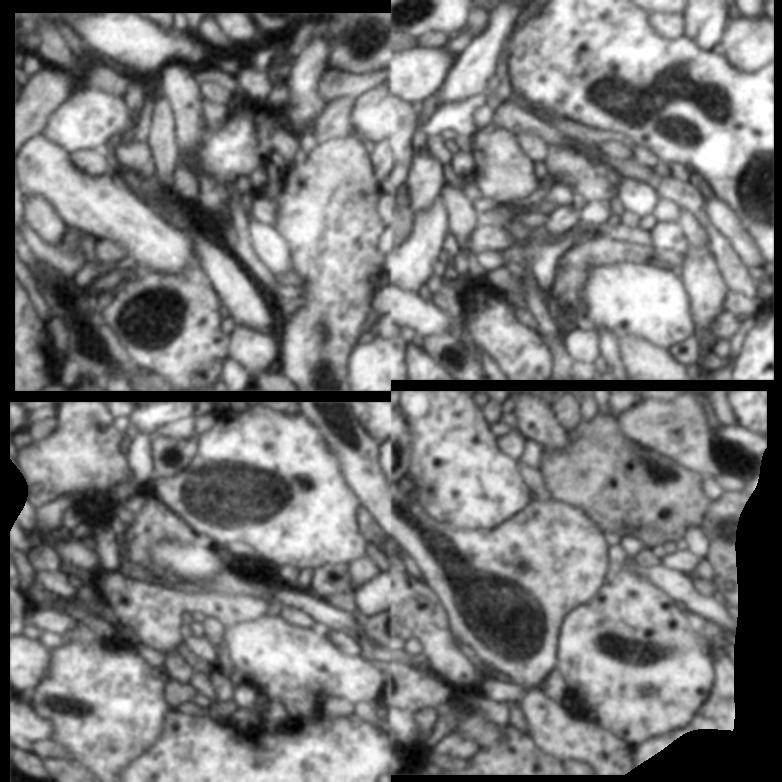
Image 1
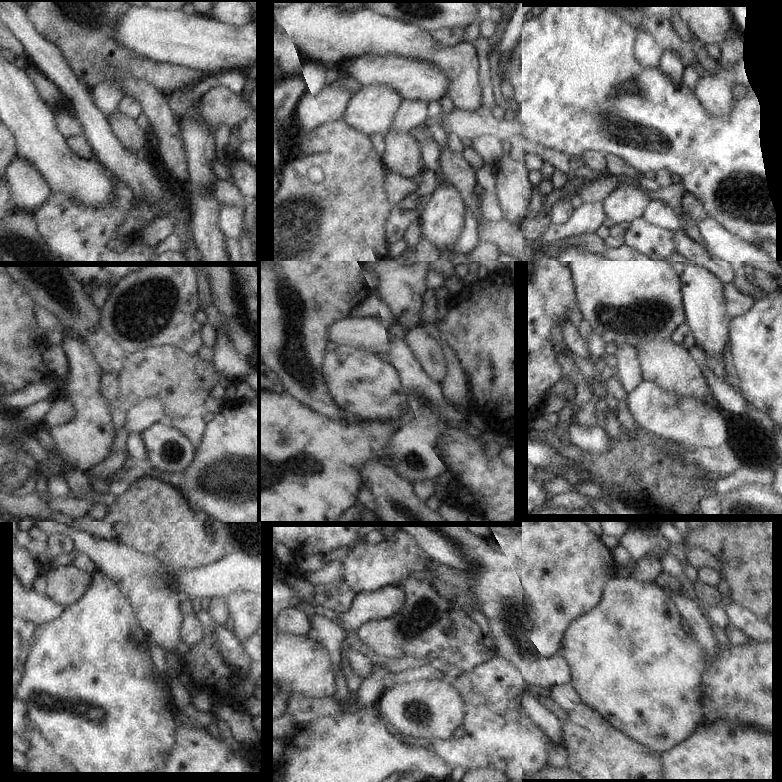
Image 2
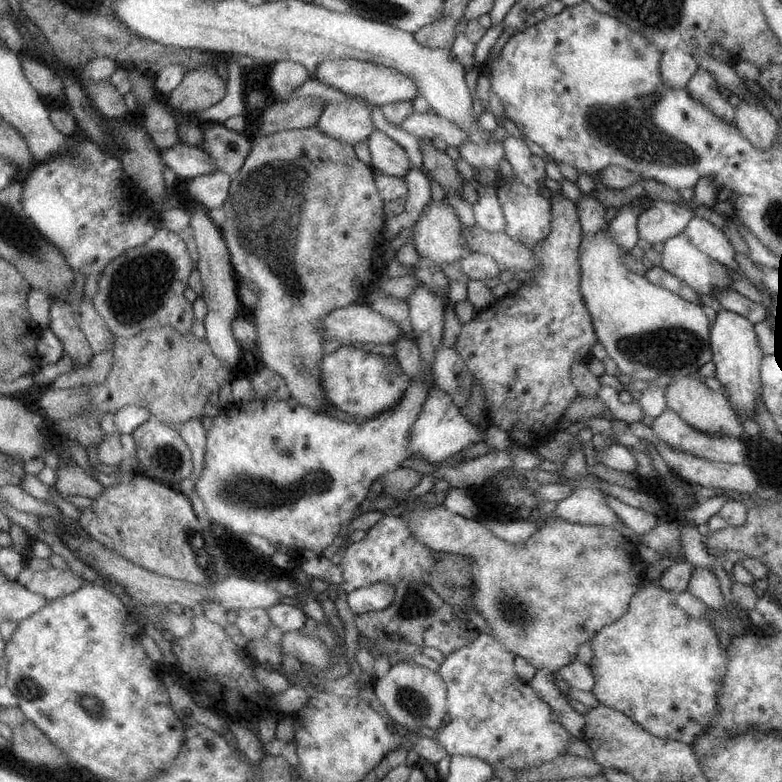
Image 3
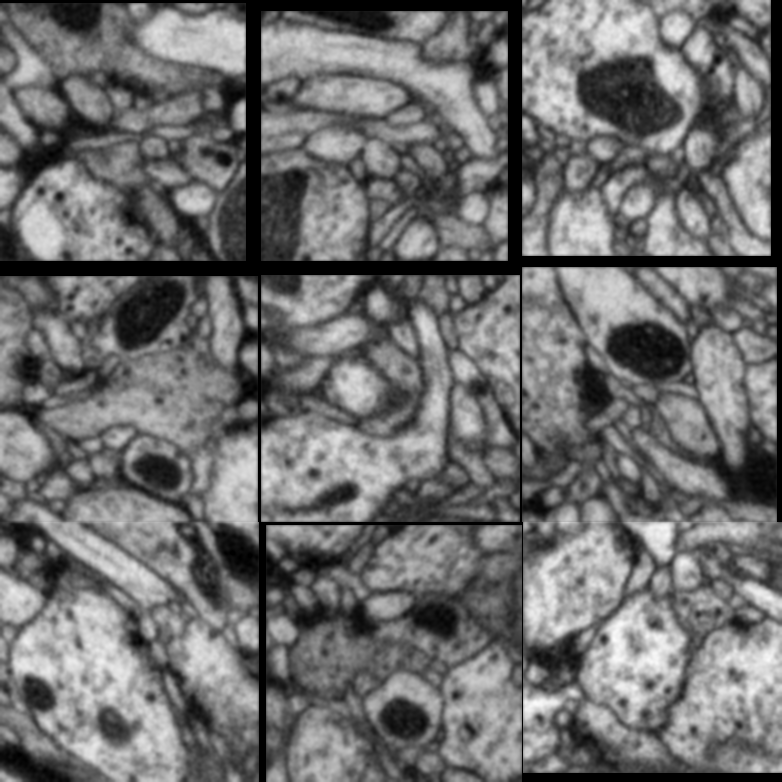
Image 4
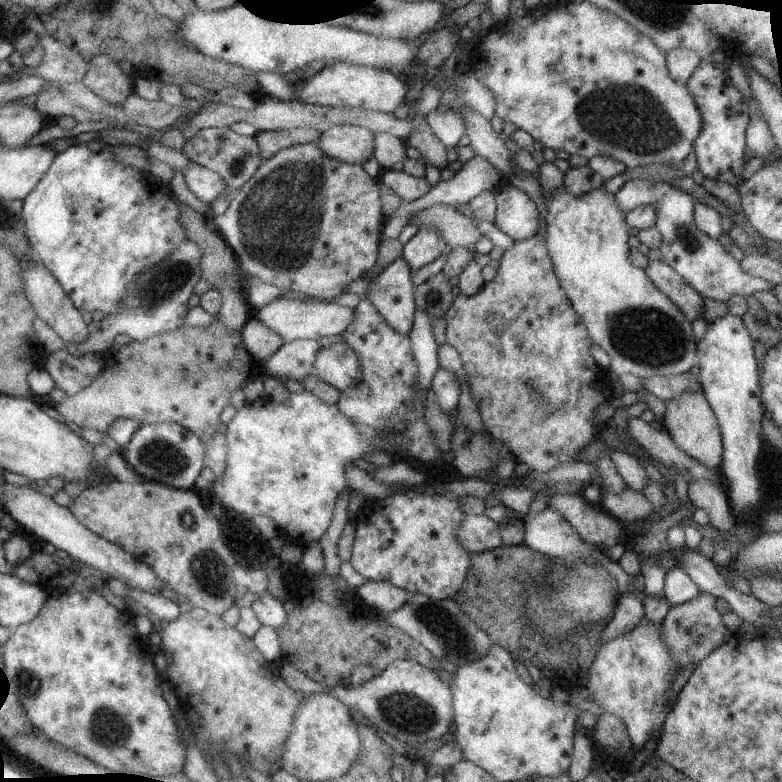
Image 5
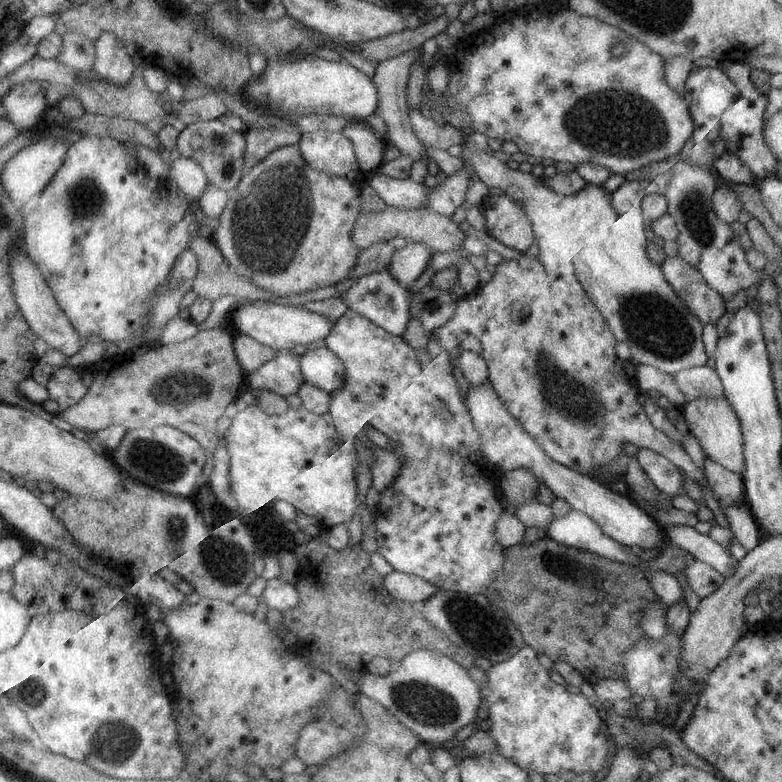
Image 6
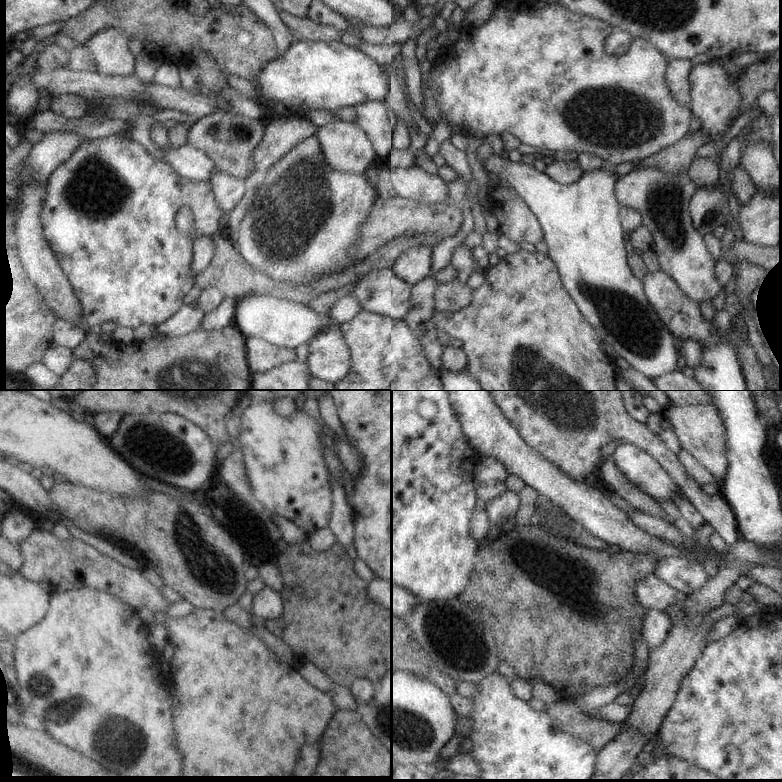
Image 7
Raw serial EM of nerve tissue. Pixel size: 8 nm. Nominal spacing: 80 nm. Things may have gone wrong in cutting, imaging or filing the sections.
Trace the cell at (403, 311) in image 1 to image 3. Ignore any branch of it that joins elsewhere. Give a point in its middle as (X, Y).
(357, 325)

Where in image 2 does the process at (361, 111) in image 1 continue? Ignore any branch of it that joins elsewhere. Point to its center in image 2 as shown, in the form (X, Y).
(372, 108)

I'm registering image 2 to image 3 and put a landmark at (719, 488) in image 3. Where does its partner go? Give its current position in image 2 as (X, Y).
(696, 470)

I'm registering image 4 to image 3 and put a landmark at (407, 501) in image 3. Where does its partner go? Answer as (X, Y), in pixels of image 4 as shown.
(443, 507)

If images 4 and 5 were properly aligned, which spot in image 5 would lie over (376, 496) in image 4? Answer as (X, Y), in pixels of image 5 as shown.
(356, 473)

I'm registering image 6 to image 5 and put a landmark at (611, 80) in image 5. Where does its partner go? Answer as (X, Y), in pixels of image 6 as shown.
(599, 86)

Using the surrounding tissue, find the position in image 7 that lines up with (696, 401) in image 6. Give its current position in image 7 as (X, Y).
(673, 401)

